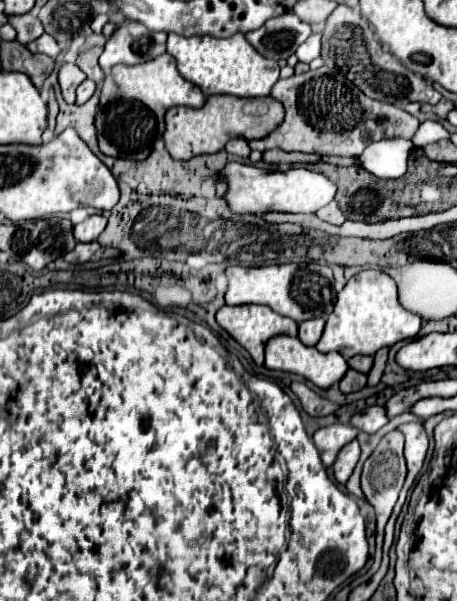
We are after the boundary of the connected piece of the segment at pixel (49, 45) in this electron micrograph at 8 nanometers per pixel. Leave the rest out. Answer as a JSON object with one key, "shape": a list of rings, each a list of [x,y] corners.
{"shape":[[[43,33],[41,37],[37,37],[35,41],[31,41],[31,43],[27,43],[27,49],[31,51],[31,53],[45,53],[45,55],[51,55],[51,57],[57,57],[59,55],[59,45],[57,45],[57,41],[51,37],[51,35],[47,35],[47,33]]]}

